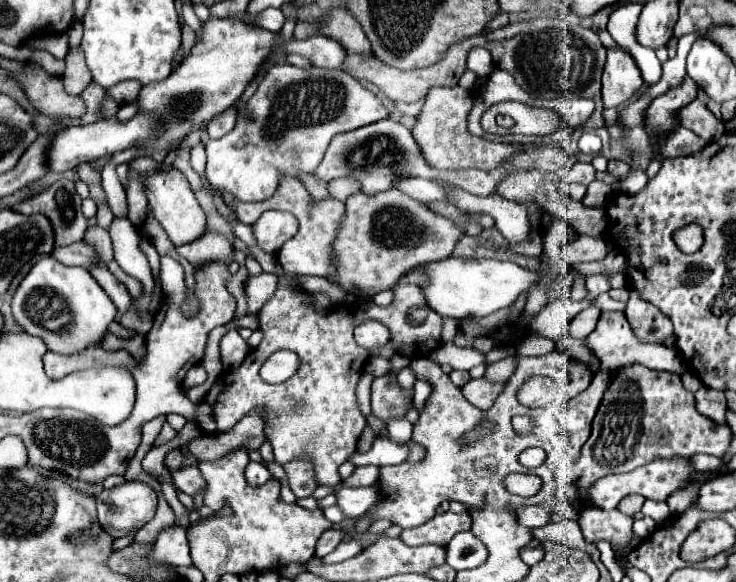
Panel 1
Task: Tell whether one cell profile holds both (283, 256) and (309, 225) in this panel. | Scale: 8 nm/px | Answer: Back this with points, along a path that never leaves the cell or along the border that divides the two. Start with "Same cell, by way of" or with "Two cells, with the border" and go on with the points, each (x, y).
Same cell, by way of (306, 245)

